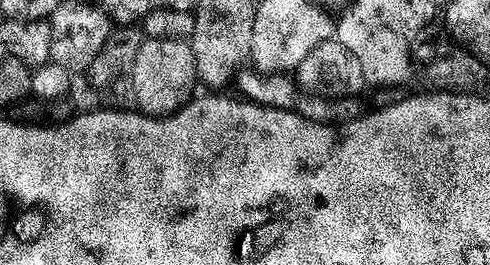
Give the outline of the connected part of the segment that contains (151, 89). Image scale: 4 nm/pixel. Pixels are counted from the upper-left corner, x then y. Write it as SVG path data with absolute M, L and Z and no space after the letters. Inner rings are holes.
M142 39L131 79L135 86L137 108L146 116L172 116L180 112L182 106L194 99L193 87L198 87L197 66L192 43L184 40Z

